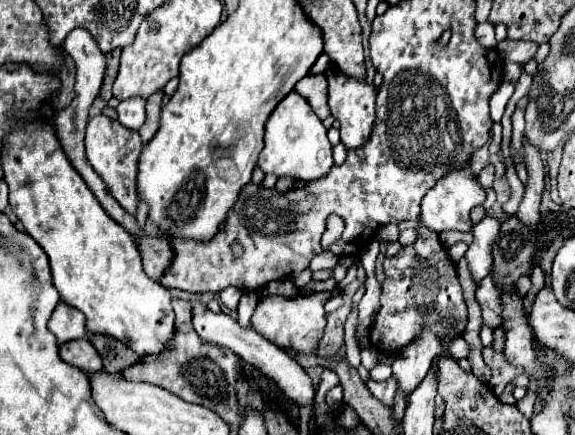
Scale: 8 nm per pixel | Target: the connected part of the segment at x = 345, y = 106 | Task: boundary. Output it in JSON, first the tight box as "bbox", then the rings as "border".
{"bbox":[326,68,376,150],"border":[[[328,68],[326,78],[328,78],[328,106],[330,114],[340,122],[340,140],[348,150],[358,148],[370,138],[374,126],[376,88],[366,80],[348,80],[342,72],[338,72],[338,68]]]}

